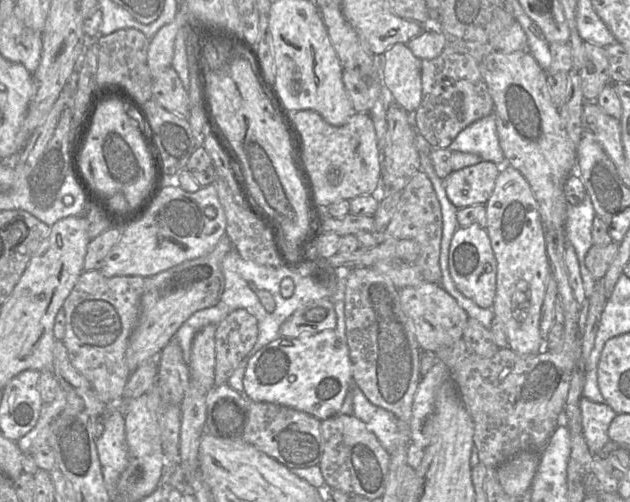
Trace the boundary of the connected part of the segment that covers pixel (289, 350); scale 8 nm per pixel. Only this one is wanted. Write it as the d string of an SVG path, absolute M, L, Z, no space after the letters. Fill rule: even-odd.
M335 329L295 338L280 336L249 359L243 378L243 392L251 400L289 406L320 420L340 413L352 386L349 348Z

